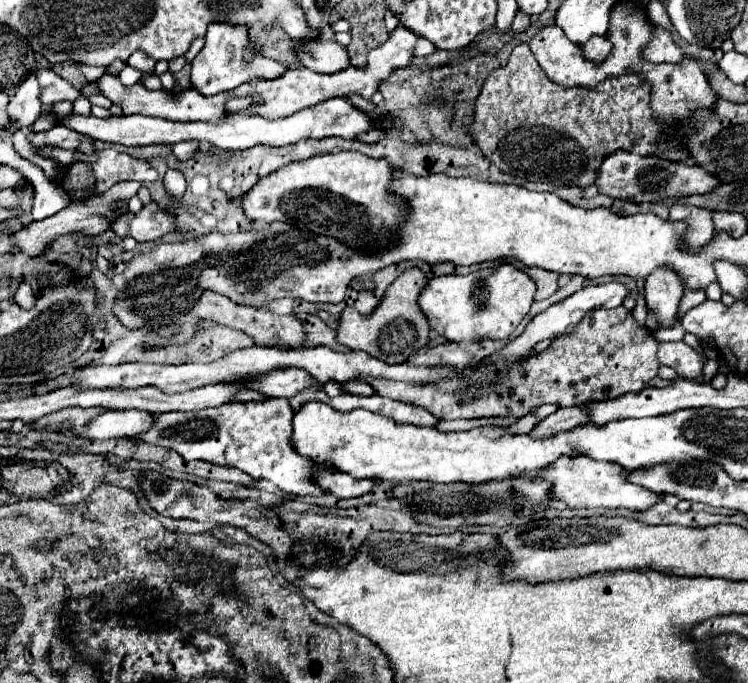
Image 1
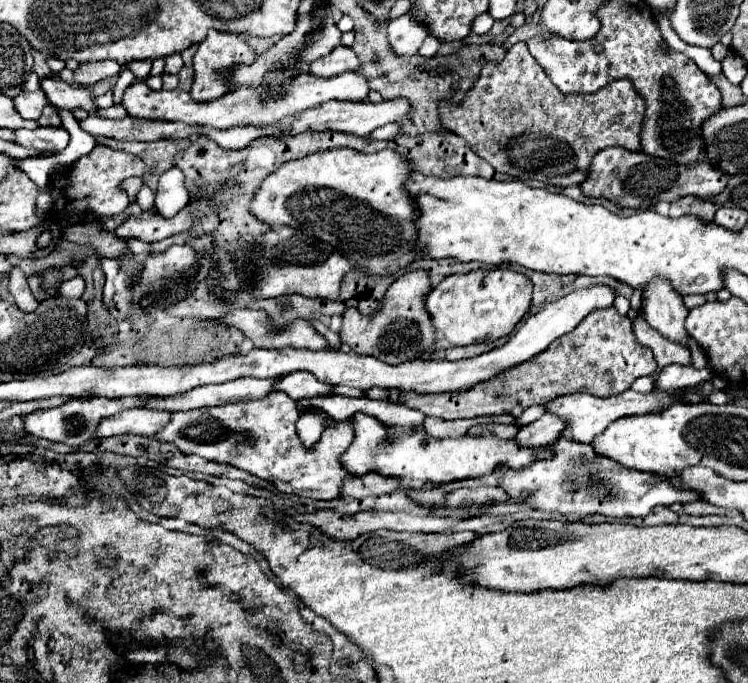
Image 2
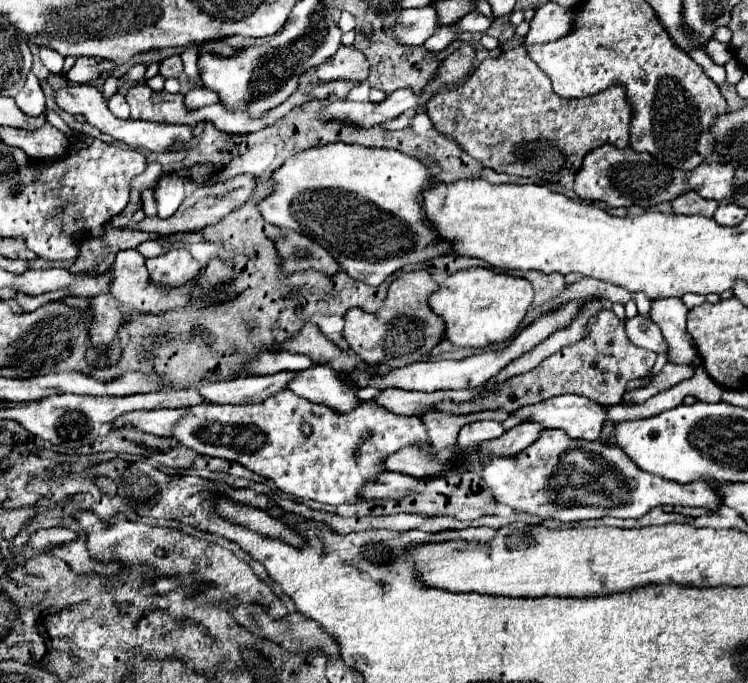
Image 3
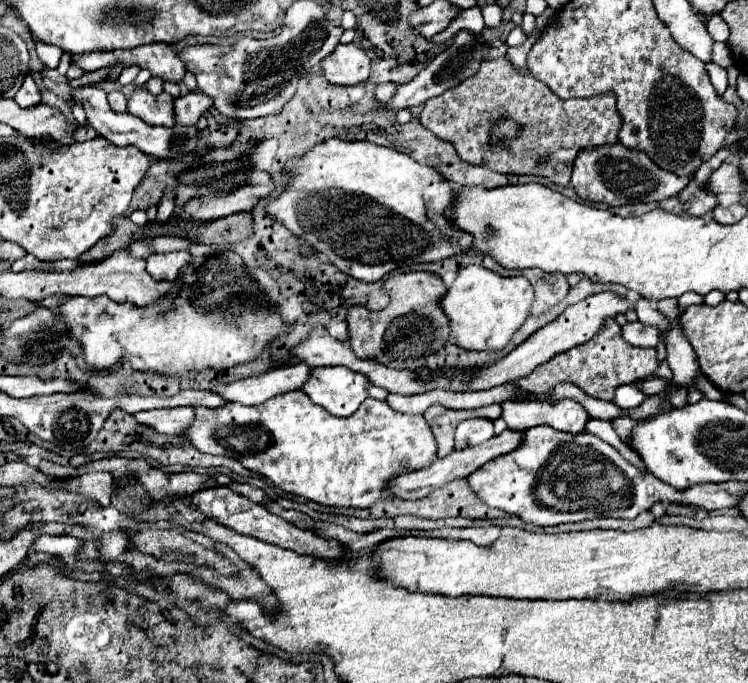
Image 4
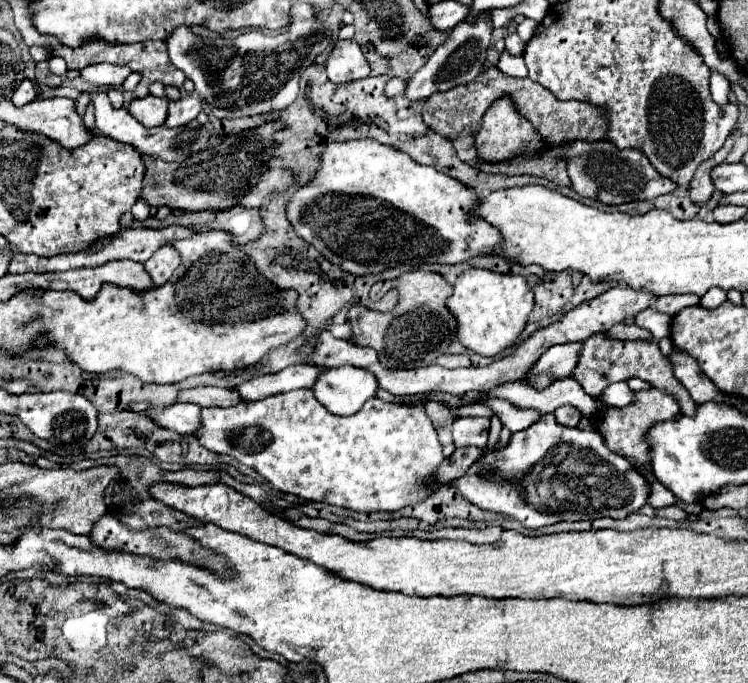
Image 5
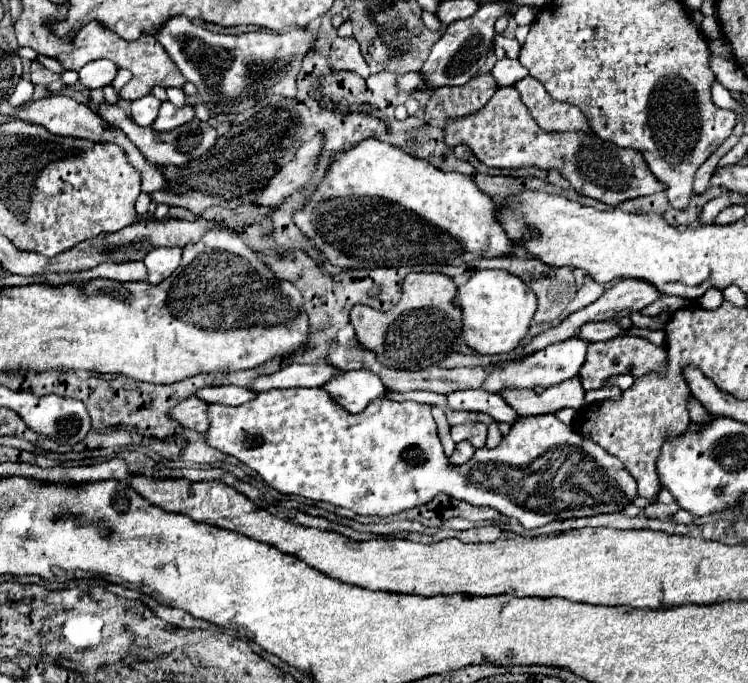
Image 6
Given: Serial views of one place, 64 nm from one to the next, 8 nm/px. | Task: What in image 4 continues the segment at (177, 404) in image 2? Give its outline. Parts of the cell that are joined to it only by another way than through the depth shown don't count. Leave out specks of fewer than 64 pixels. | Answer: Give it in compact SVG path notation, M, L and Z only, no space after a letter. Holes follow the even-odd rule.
M300 362L296 366L284 366L284 368L276 368L258 376L242 378L228 384L218 384L210 390L218 396L224 396L226 402L254 406L254 404L266 402L268 398L280 392L298 390L306 378L308 378L308 366Z

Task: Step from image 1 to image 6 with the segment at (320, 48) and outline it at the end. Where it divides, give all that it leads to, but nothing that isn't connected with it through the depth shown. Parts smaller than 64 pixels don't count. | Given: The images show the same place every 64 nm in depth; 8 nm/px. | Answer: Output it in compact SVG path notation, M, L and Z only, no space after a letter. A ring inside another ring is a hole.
M336 38L332 42L332 50L330 50L330 70L332 72L344 72L350 70L362 78L370 76L370 68L364 62L362 54L360 54L360 46L354 38Z

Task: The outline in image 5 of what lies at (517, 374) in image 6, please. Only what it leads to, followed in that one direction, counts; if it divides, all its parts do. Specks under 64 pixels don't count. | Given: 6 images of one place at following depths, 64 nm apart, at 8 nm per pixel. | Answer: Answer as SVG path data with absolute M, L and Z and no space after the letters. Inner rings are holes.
M560 344L560 346L552 346L536 364L534 368L528 372L526 380L534 380L536 376L548 374L554 378L568 378L572 368L576 366L578 360L578 352L580 352L582 344Z

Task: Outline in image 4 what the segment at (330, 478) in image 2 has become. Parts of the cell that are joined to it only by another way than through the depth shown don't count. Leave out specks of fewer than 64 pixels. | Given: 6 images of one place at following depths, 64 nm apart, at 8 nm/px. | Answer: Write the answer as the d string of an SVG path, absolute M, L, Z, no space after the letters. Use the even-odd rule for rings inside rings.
M300 390L278 394L260 406L226 404L220 408L196 408L194 420L182 430L190 444L200 452L230 456L244 468L266 476L284 492L338 508L370 508L388 496L388 482L394 476L430 466L436 460L436 440L430 432L424 416L396 412L386 402L374 398L366 398L352 416L338 418L326 412L326 408L312 404Z

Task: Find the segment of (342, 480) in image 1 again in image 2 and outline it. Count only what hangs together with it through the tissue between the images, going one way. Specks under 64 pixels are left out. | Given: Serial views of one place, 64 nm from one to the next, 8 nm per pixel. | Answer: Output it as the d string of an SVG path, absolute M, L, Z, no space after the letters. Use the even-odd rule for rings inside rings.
M368 474L368 476L362 476L362 478L348 478L342 488L340 488L340 496L346 498L366 498L370 494L378 496L378 494L388 494L392 492L396 486L398 486L400 478L384 478L384 476L378 476L378 474Z

